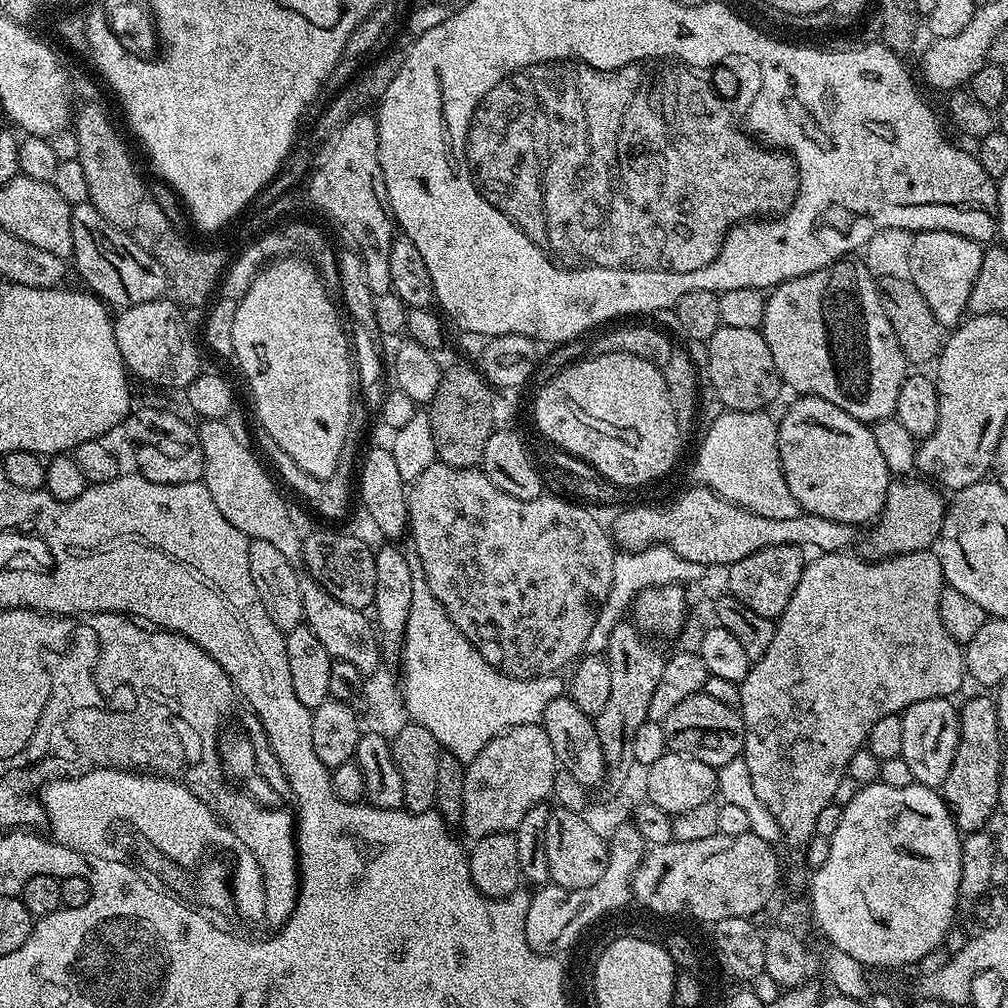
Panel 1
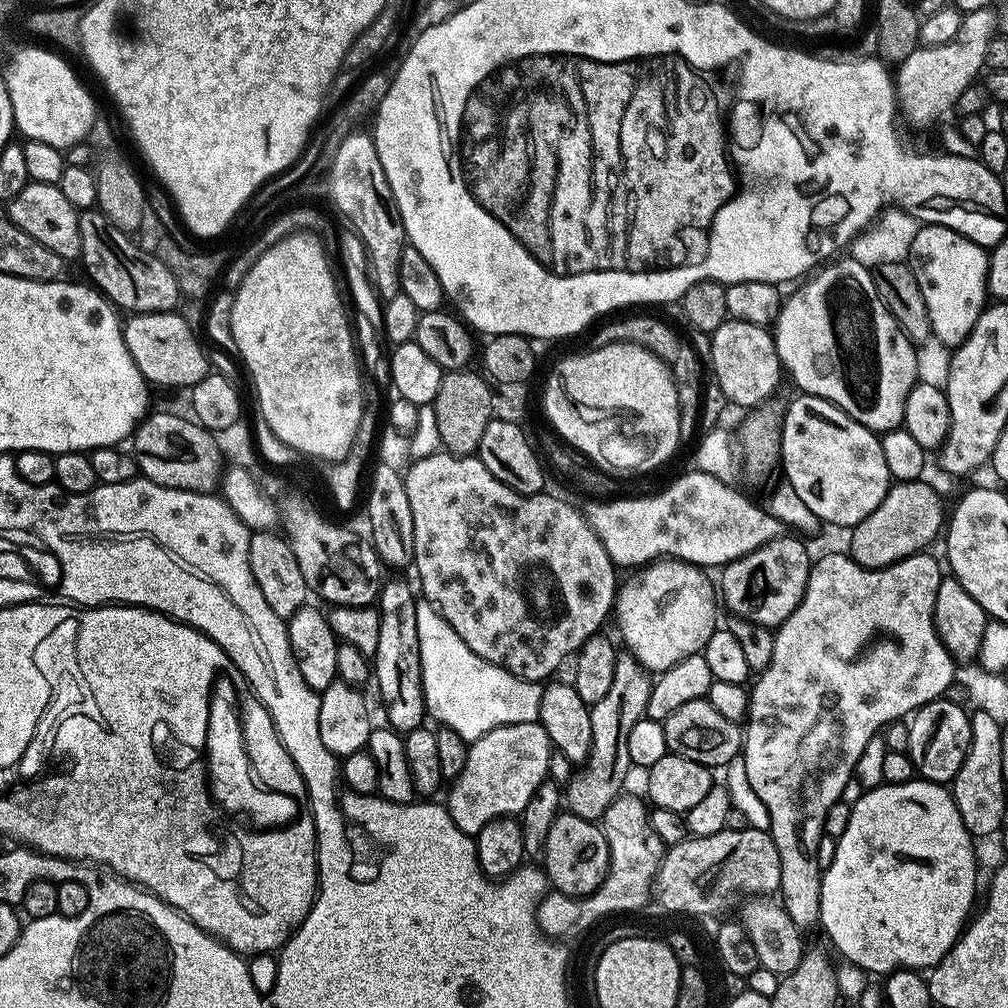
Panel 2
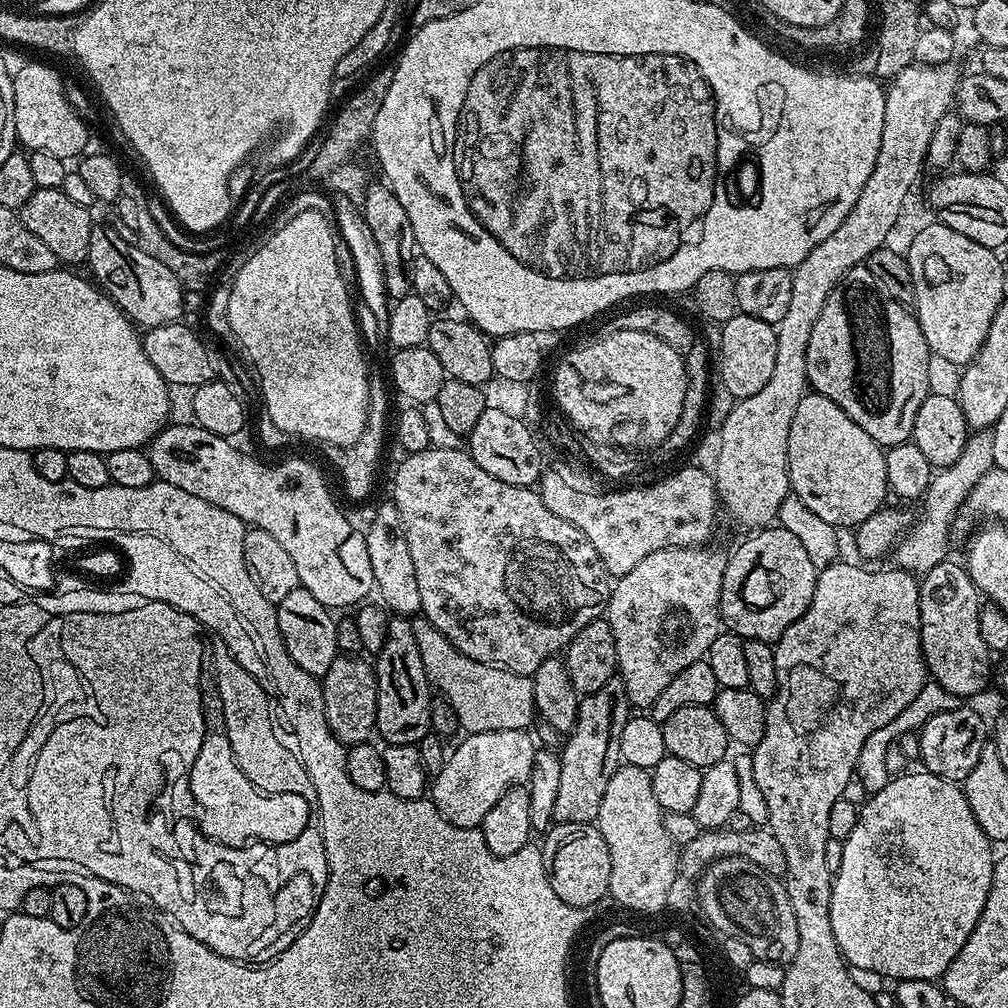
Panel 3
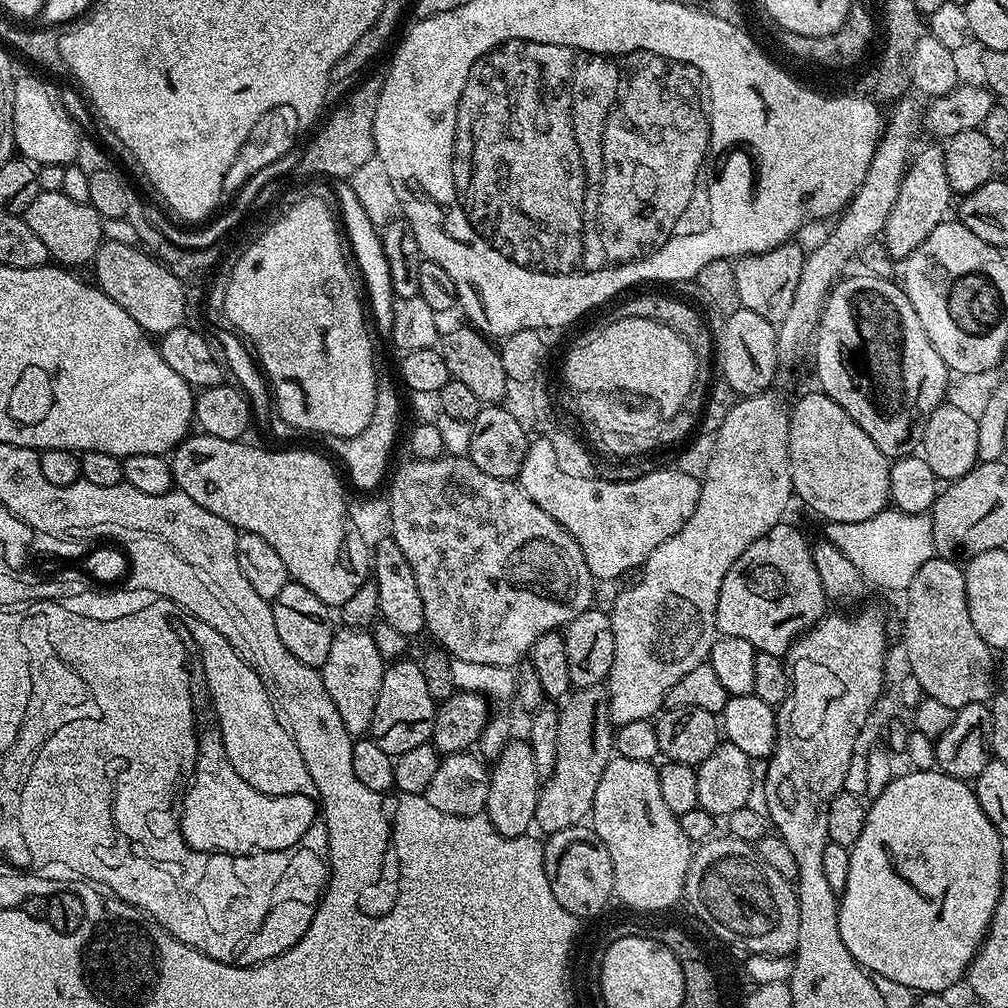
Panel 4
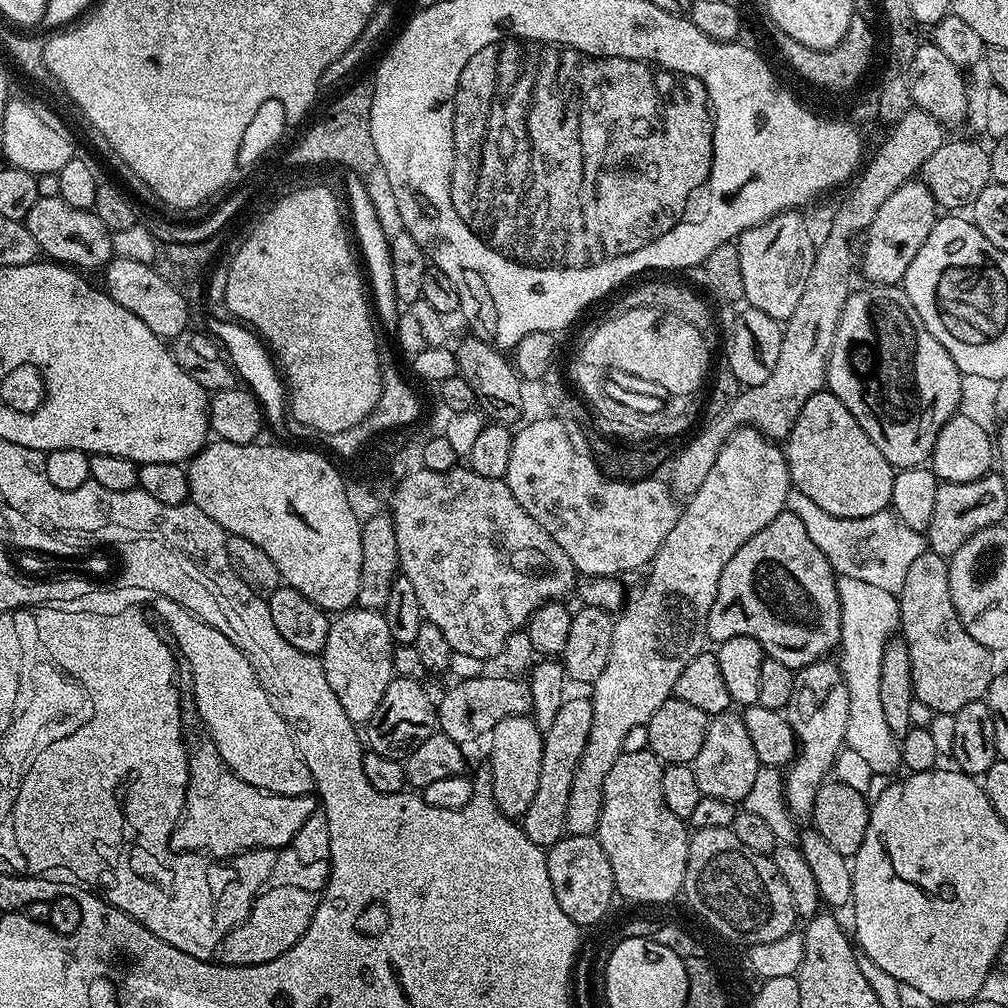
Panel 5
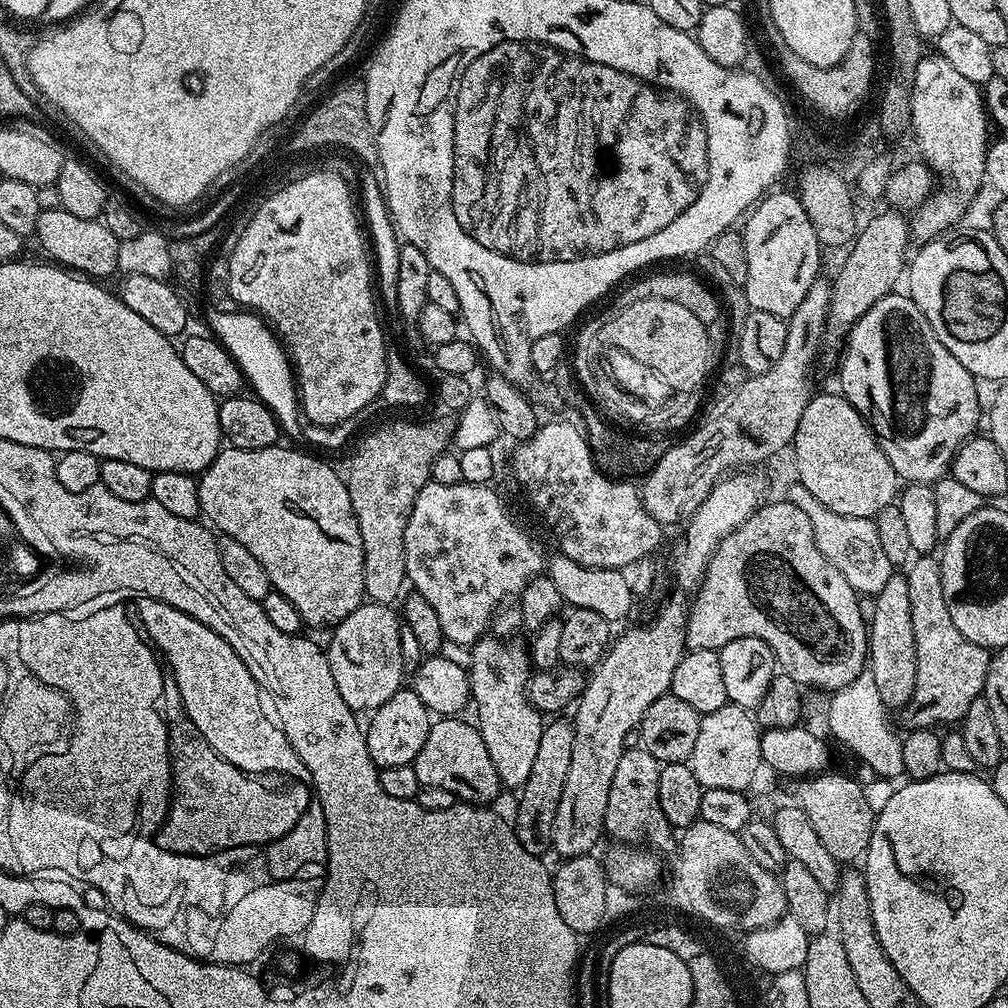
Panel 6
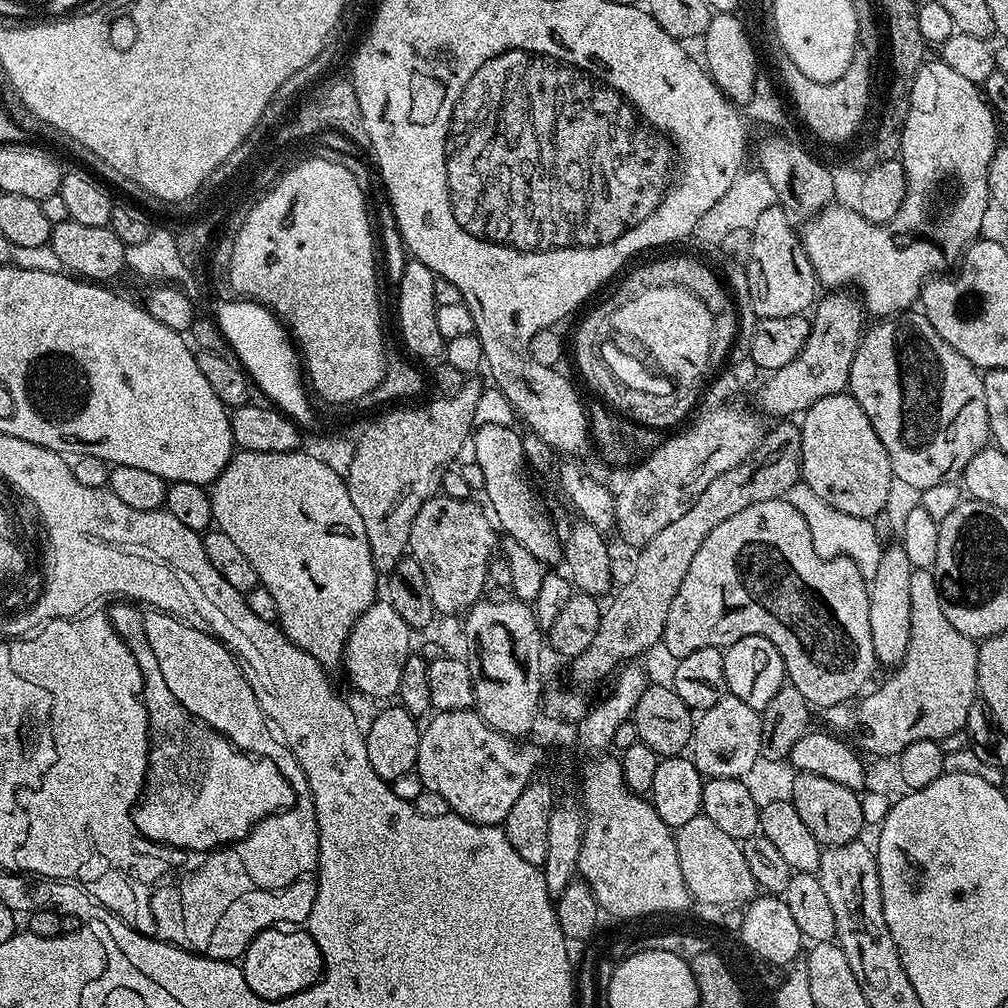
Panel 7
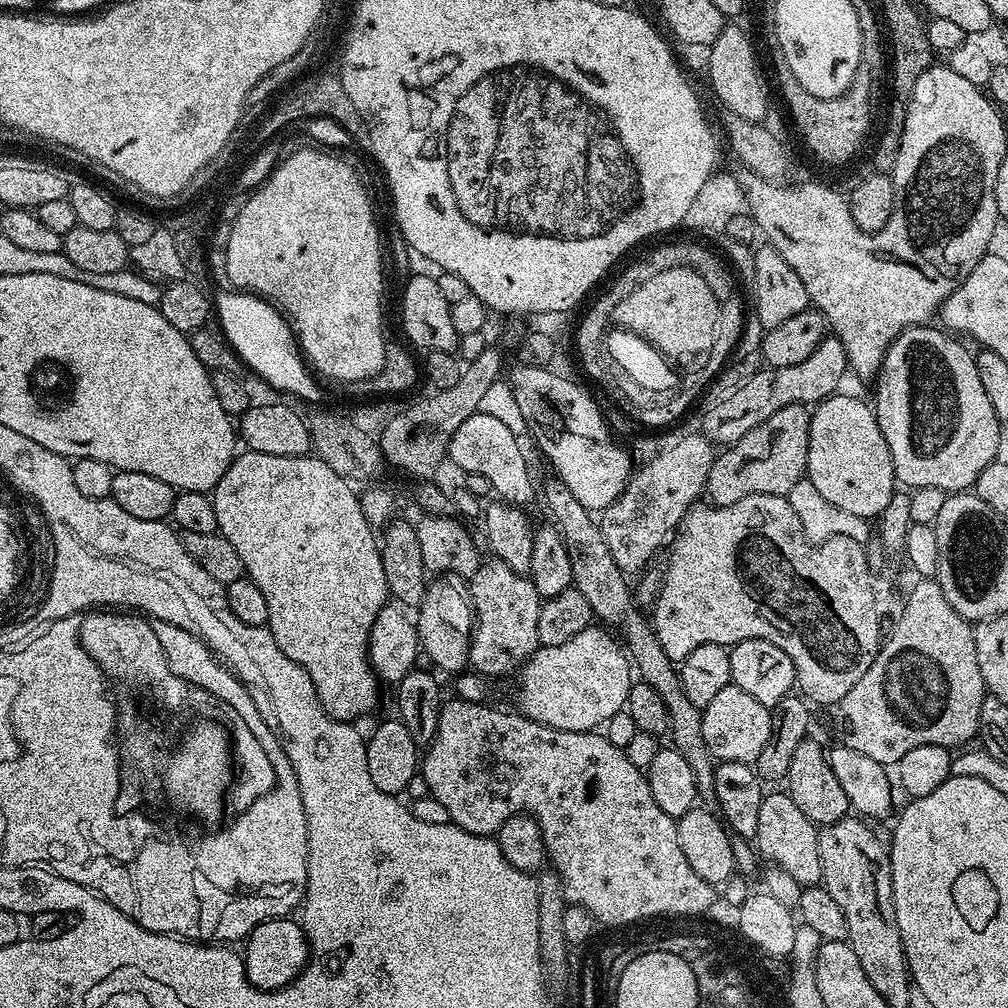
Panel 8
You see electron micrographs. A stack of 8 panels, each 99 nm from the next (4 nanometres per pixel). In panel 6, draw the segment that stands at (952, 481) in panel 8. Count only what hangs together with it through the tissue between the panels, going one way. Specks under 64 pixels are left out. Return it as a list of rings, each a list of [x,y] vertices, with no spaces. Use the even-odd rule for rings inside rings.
[[[889,294],[874,302],[848,332],[842,348],[844,357],[840,360],[839,391],[867,420],[897,477],[904,482],[932,484],[949,471],[957,448],[977,431],[976,419],[982,416],[982,400],[980,404],[976,377],[938,342],[938,334],[926,322],[926,314],[918,310],[911,296],[896,295]]]

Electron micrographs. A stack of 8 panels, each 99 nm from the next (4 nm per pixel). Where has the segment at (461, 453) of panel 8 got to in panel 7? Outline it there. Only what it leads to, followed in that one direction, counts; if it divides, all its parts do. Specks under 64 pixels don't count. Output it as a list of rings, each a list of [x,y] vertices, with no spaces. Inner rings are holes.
[[[493,423],[479,425],[472,436],[474,444],[473,461],[484,474],[484,494],[490,500],[489,509],[495,523],[509,539],[518,542],[529,550],[534,558],[550,568],[563,563],[563,541],[556,533],[550,515],[546,514],[543,502],[533,486],[528,483],[530,470],[527,466],[525,452],[522,450],[523,437],[515,427],[495,426]]]

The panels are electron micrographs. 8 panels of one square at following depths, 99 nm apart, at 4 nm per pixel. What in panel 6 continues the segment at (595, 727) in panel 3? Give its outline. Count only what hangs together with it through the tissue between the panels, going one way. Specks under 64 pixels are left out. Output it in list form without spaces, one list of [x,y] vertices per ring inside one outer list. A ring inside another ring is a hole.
[[[552,718],[542,730],[542,742],[538,742],[538,754],[534,757],[534,766],[530,778],[526,778],[524,787],[519,789],[520,801],[516,804],[516,822],[514,831],[518,842],[526,846],[530,854],[543,857],[552,846],[554,814],[558,814],[558,798],[562,798],[562,785],[570,770],[570,757],[574,750],[574,730],[569,721]]]

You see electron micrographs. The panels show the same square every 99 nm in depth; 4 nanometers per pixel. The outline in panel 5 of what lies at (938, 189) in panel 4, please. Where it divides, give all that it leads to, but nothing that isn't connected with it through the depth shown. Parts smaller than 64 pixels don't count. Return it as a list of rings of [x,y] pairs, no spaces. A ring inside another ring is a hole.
[[[913,178],[905,182],[902,186],[898,186],[898,190],[894,190],[894,194],[890,194],[890,198],[886,198],[886,202],[882,202],[878,214],[874,218],[874,222],[868,227],[864,244],[864,260],[862,256],[862,268],[864,264],[864,276],[869,285],[874,284],[890,284],[899,285],[904,279],[906,270],[910,270],[910,262],[914,262],[914,254],[918,254],[918,250],[922,250],[922,242],[926,242],[926,238],[930,234],[930,230],[935,226],[938,219],[938,205],[936,199],[930,194],[930,190],[919,179]]]

